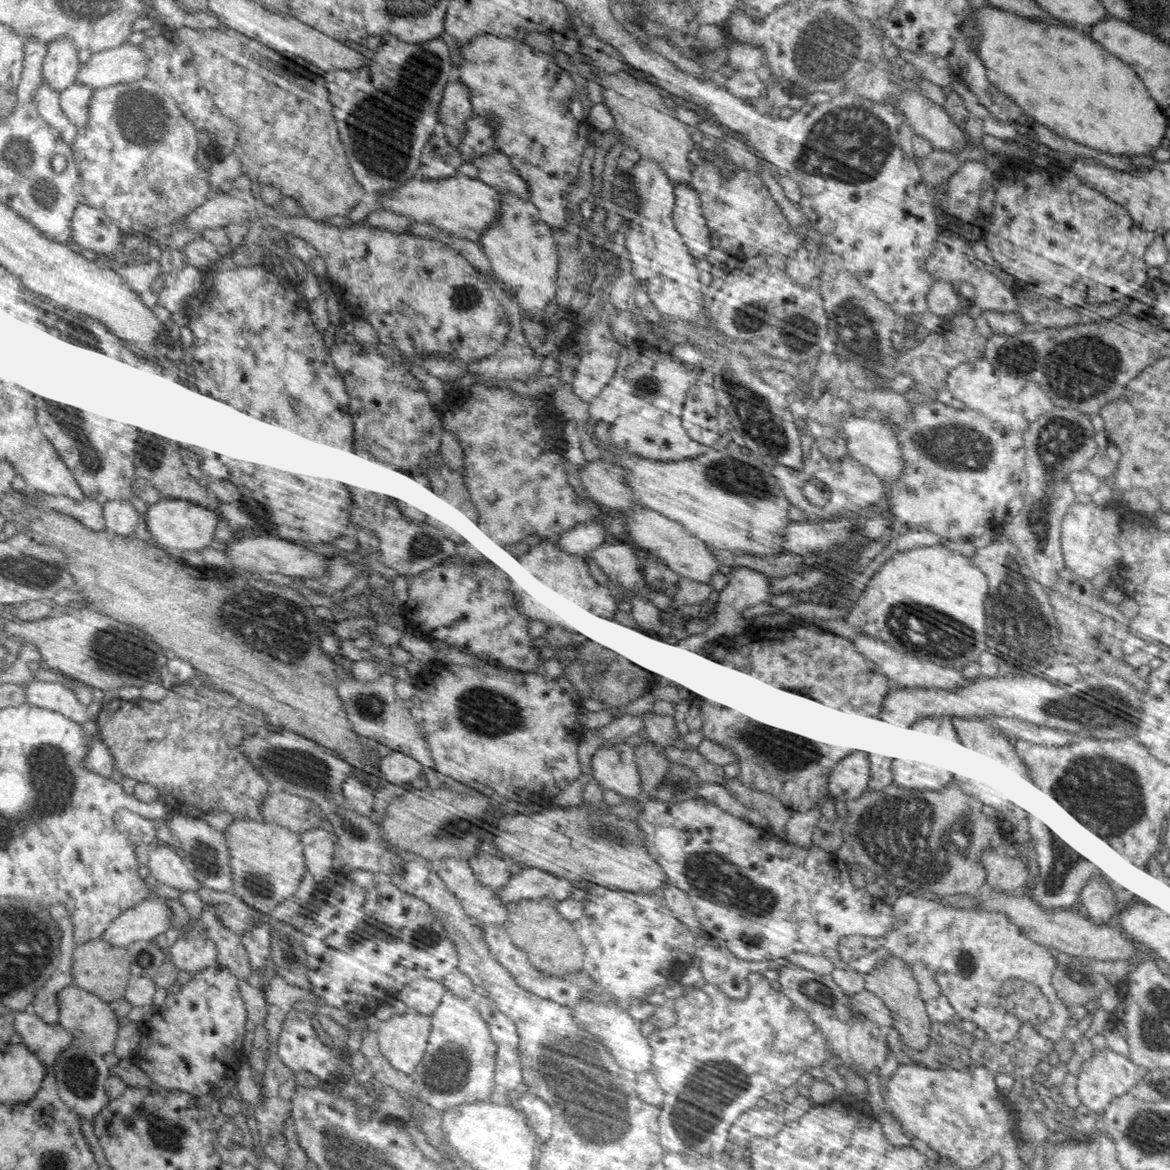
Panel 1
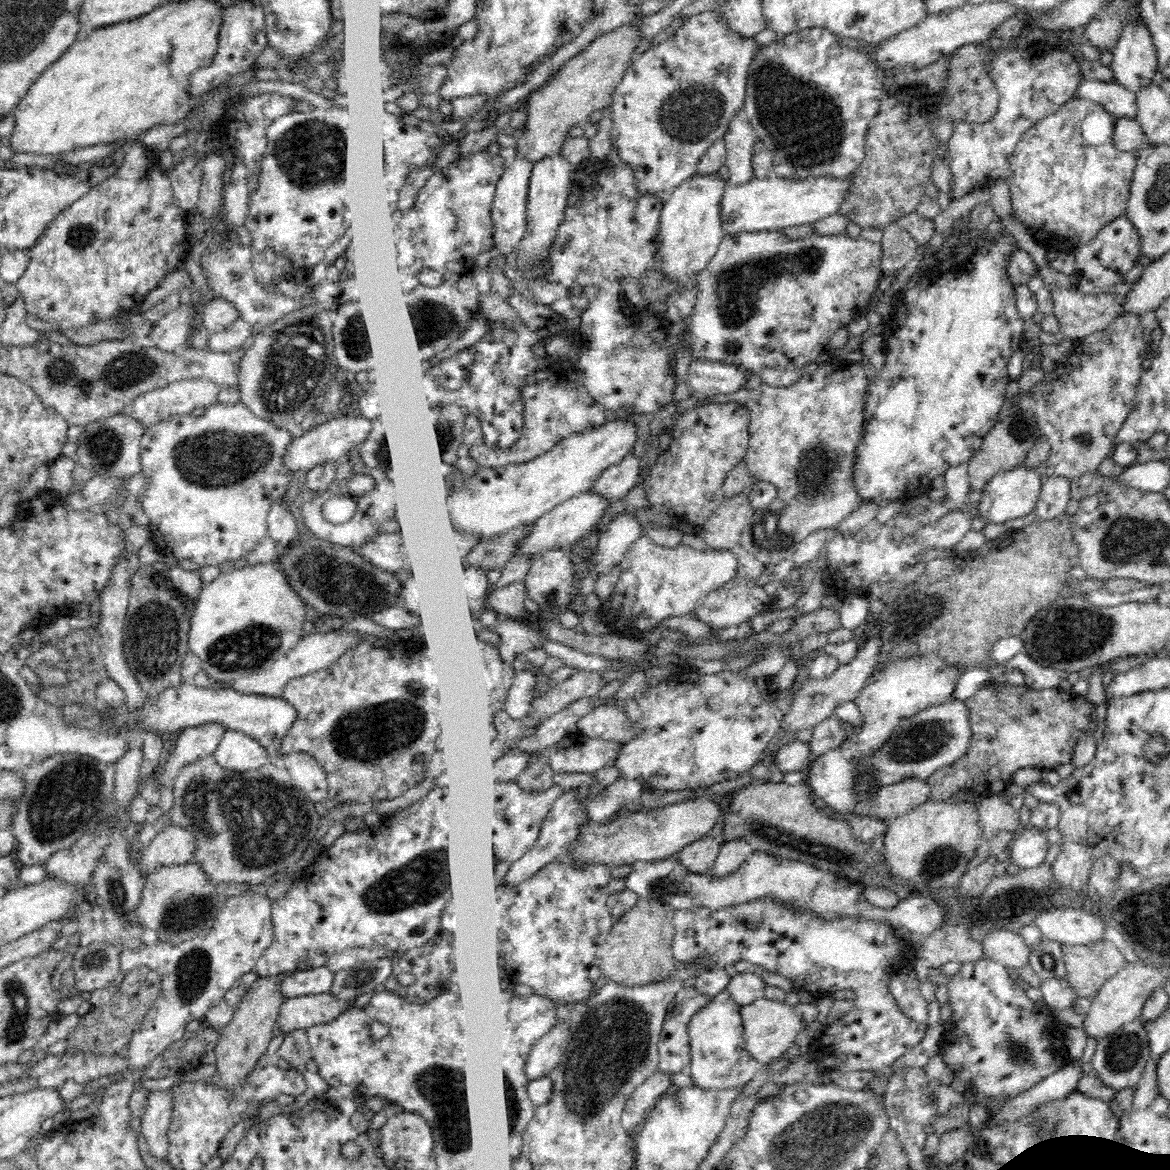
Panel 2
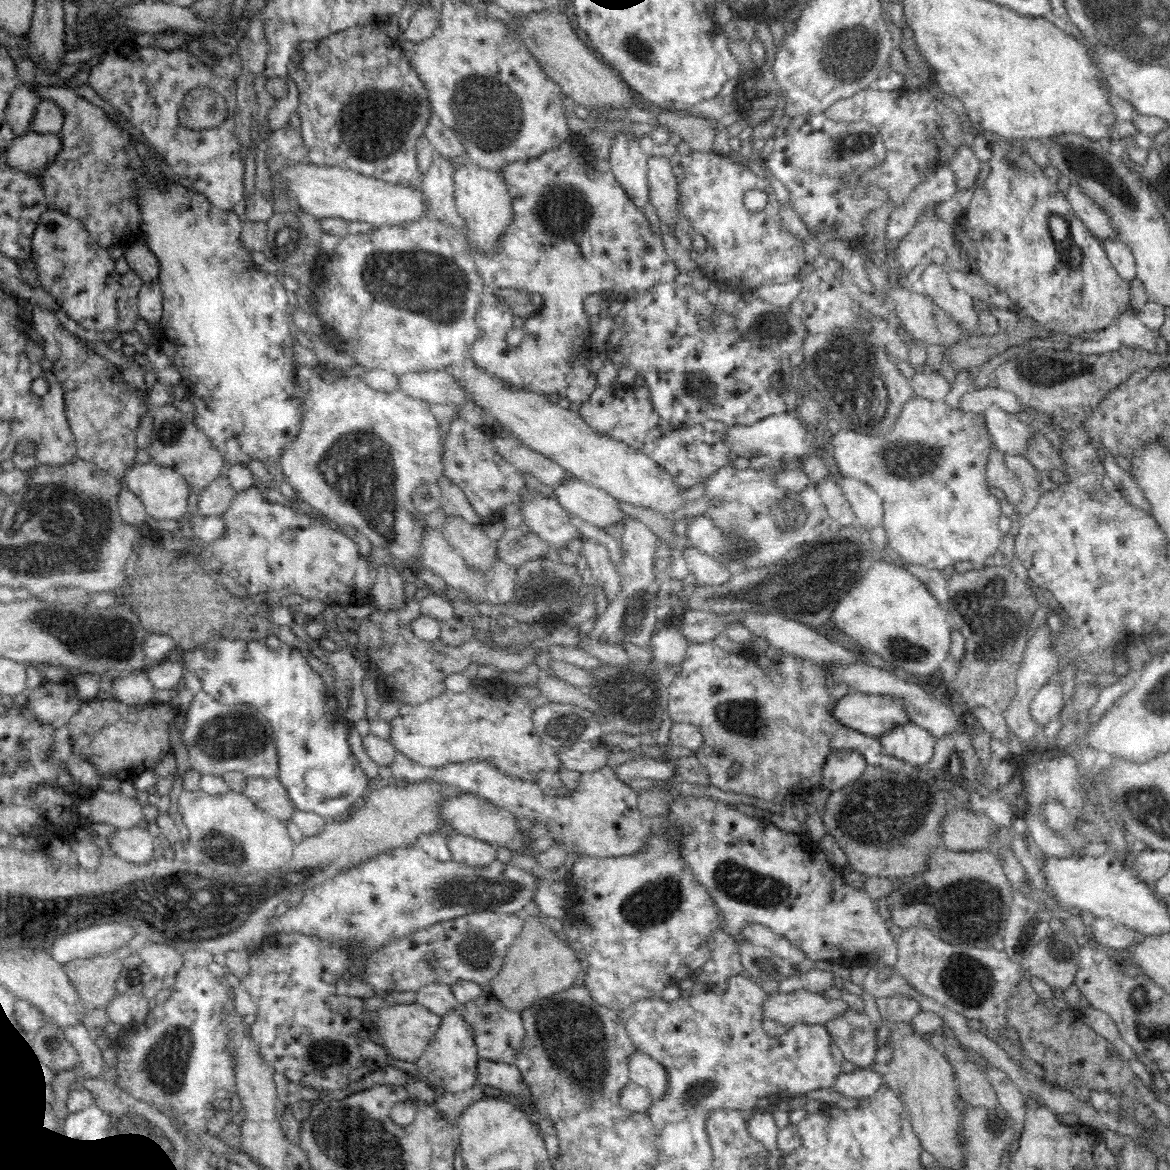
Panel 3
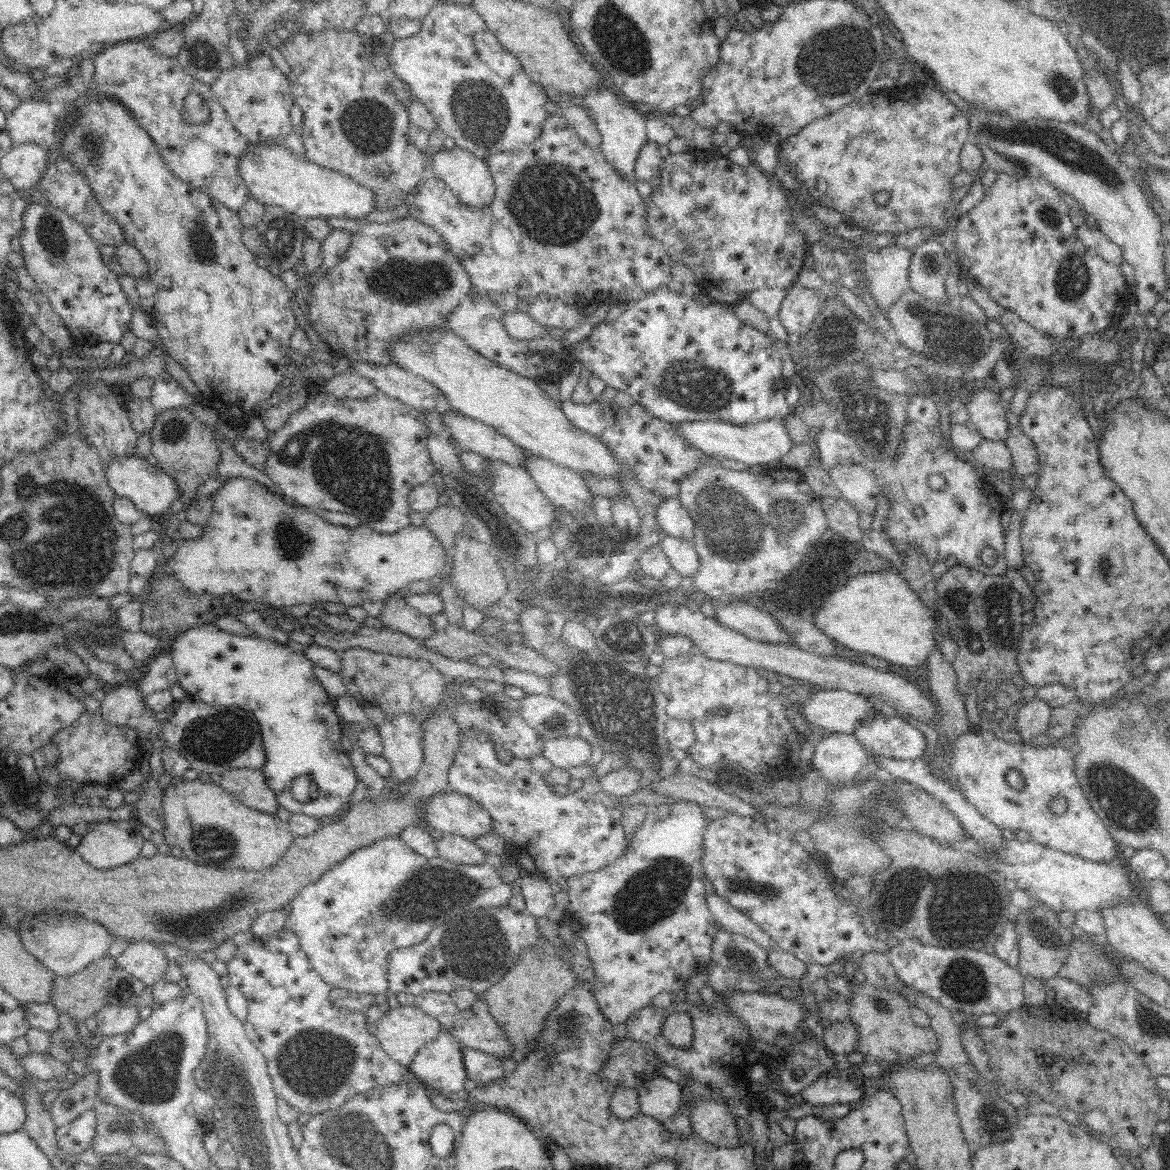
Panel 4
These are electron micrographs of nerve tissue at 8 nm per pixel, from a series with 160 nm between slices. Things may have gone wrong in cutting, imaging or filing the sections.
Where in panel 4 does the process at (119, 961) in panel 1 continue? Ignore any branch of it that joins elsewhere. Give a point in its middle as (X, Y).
(81, 996)

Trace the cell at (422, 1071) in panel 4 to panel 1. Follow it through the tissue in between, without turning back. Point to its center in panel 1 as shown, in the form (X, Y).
(459, 1065)

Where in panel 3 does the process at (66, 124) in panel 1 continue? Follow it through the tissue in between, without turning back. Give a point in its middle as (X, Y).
(24, 101)

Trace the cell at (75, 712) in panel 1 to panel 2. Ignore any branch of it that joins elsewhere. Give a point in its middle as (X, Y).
(1154, 675)

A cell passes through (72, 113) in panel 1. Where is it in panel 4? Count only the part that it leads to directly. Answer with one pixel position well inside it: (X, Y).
(23, 165)

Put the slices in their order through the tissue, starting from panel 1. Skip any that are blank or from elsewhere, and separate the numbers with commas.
1, 2, 3, 4

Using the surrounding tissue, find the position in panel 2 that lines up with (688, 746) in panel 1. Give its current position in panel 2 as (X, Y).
(496, 730)

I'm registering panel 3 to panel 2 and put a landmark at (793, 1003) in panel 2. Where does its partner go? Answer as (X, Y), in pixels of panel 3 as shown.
(387, 1004)

